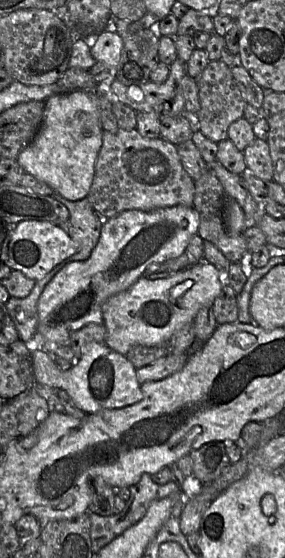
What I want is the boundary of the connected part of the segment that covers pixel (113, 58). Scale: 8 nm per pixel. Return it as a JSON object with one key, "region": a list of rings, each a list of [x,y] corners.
{"region":[[[110,26],[91,39],[91,54],[96,62],[107,65],[116,77],[123,45],[124,39]]]}

